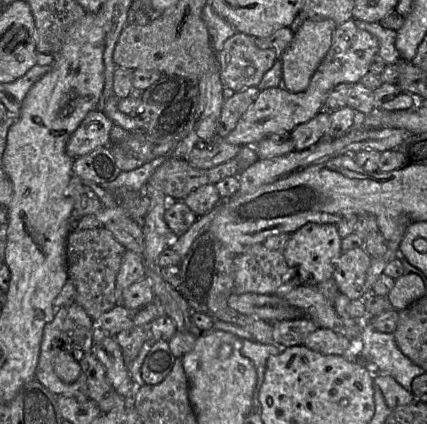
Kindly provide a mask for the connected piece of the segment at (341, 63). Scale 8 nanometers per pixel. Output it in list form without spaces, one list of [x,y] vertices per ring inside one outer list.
[[[353,19],[338,25],[333,33],[333,42],[322,62],[314,72],[305,91],[291,93],[283,87],[271,87],[260,91],[254,103],[239,119],[236,127],[225,140],[234,145],[255,145],[271,134],[292,132],[298,125],[315,117],[325,108],[331,90],[340,83],[359,83],[369,72],[373,57],[378,54],[379,43],[375,36],[357,27]]]

